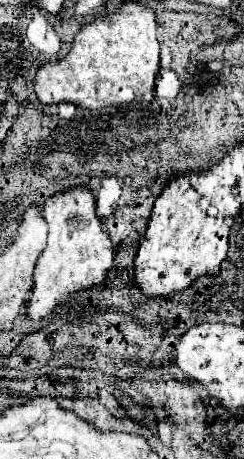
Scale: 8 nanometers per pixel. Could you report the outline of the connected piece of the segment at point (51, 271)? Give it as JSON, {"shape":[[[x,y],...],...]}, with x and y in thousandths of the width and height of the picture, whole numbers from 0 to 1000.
{"shape":[[[299,407],[250,425],[209,429],[184,442],[176,477],[201,490],[201,516],[193,538],[143,582],[143,621],[111,669],[111,695],[127,704],[168,704],[225,678],[225,669],[250,664],[275,664],[324,695],[340,664],[324,638],[430,612],[447,586],[463,582],[463,534],[447,512],[422,503],[422,486],[389,468],[389,434],[357,407]]]}

